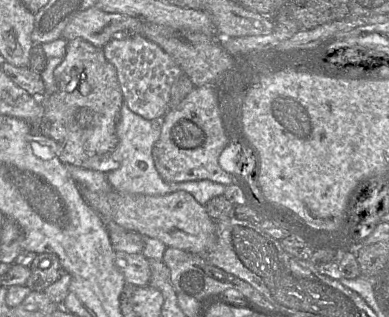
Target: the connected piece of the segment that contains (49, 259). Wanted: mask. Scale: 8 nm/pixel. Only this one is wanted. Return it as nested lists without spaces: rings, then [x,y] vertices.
[[[52,253],[38,254],[29,268],[31,274],[26,287],[31,291],[44,291],[65,273],[59,258]]]

